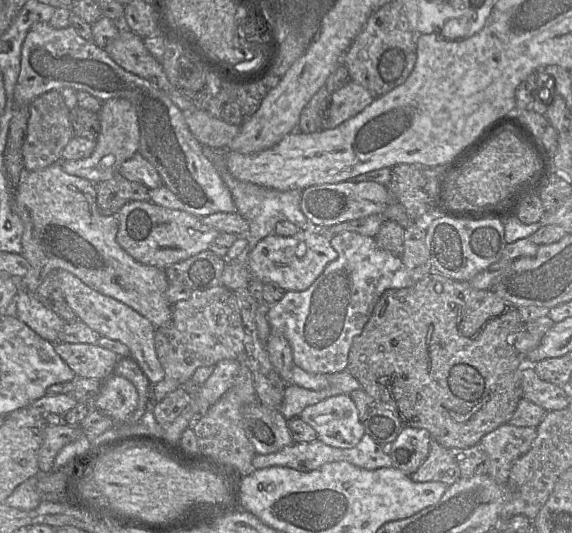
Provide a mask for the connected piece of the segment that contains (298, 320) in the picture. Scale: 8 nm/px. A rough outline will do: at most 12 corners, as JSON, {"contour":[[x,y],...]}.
{"contour":[[375,237],[267,312],[309,373],[347,371],[382,294],[414,283]]}

